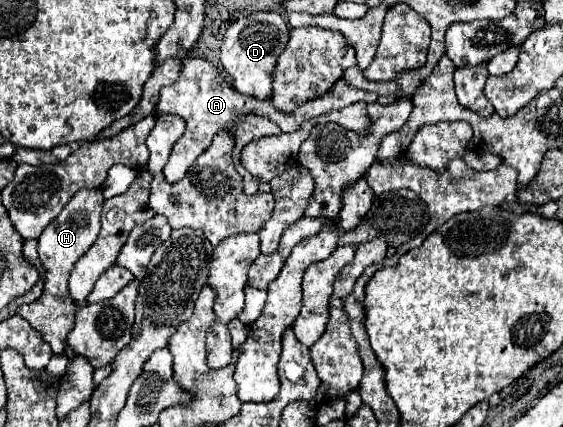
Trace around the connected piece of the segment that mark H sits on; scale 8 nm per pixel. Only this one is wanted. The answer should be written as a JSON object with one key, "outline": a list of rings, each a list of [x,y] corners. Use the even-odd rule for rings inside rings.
{"outline":[[[78,191],[64,211],[46,227],[46,231],[38,239],[38,255],[46,269],[44,275],[44,293],[30,305],[18,307],[18,315],[24,317],[52,347],[54,355],[66,353],[66,335],[74,327],[74,317],[78,313],[78,305],[70,297],[68,277],[74,269],[76,261],[92,247],[100,233],[100,211],[102,211],[102,191]]]}

